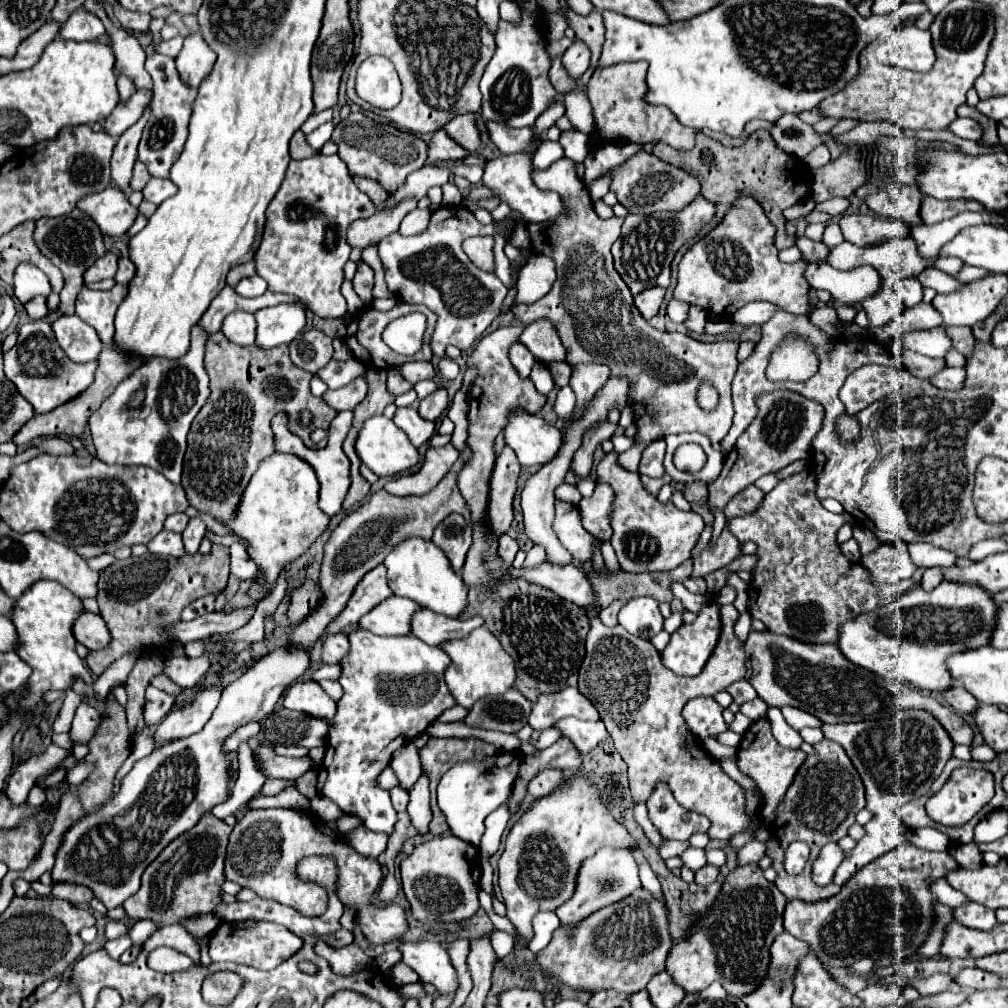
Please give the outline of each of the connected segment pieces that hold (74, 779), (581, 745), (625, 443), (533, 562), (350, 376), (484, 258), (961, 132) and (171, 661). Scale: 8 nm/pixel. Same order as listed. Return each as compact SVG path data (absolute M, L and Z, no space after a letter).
M79 763L79 765L75 765L69 771L69 775L67 775L69 785L79 785L89 775L89 771L93 771L93 763Z
M567 717L567 719L561 719L557 727L565 737L569 737L575 743L575 747L583 755L593 747L597 747L601 741L605 741L605 737L609 737L609 731L601 721L581 721L581 719Z
M613 435L611 437L611 441L614 446L614 451L617 453L622 453L632 447L635 440L635 437L628 438L625 435Z
M535 545L526 556L526 560L523 563L523 569L533 569L537 567L541 561L545 561L546 553L545 549L539 545Z
M331 359L327 363L327 369L317 371L317 375L329 385L329 389L341 389L341 387L349 385L351 381L355 381L357 377L363 377L365 365L359 363L357 359L349 359L349 361Z
M489 236L473 237L473 239L463 241L463 251L469 255L469 259L477 267L485 271L493 271L495 267L493 246L494 239Z
M955 119L947 129L955 137L961 137L961 139L977 141L977 137L981 137L981 127L977 123L973 123L973 119Z
M201 655L199 659L189 659L189 657L169 657L165 661L163 673L177 685L185 687L195 687L201 677L209 669L209 655Z

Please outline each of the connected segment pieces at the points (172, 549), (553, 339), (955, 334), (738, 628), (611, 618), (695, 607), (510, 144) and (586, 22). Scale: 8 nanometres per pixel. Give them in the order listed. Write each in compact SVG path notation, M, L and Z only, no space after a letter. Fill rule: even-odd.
M161 531L153 537L153 541L147 545L151 553L161 553L161 555L171 555L171 557L181 557L183 551L183 543L181 543L181 535L179 533L169 533L169 531Z
M535 321L535 323L527 325L523 329L519 341L525 343L527 349L541 363L565 359L565 347L561 345L561 339L559 339L557 331L553 329L553 325L547 321Z
M947 327L947 337L953 341L953 347L963 355L963 357L971 357L973 353L973 333L969 327Z
M745 611L745 613L741 613L741 617L739 617L737 625L735 625L735 633L737 633L737 637L741 641L745 641L749 631L751 631L751 615L749 615L749 611Z
M613 601L609 607L605 607L603 611L601 611L601 621L605 623L605 625L609 625L609 627L613 627L615 623L617 623L617 613L619 613L619 609L625 605L627 601Z
M674 583L671 586L674 597L682 601L684 609L698 613L704 603L709 603L713 600L713 595L706 593L705 595L693 594L689 592L681 583Z
M485 123L491 141L497 145L497 149L505 155L509 155L511 151L525 151L525 147L529 147L531 143L531 127L523 127L523 129L513 129L513 127L505 127L503 123Z
M573 9L567 11L567 19L569 19L569 27L575 31L577 39L583 41L589 51L591 51L591 69L597 67L599 57L601 57L601 49L603 49L603 35L605 35L605 27L603 27L603 19L599 11L593 11L593 15L577 15L573 13Z

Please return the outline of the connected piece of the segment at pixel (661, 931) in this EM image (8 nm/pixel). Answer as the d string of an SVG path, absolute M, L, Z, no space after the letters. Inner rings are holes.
M637 889L633 895L599 909L577 925L573 939L561 927L553 933L551 943L537 953L543 975L557 983L567 983L573 989L601 991L615 989L629 997L647 987L653 975L665 971L665 959L671 951L669 911L665 901L651 895L647 889Z

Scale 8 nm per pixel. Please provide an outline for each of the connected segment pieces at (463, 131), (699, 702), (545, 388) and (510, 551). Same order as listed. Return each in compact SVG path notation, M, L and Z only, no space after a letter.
M457 115L443 129L465 151L475 153L475 149L479 147L479 131L475 127L475 115Z
M699 697L689 701L683 707L683 719L695 735L719 735L729 729L729 725L723 719L723 707L713 703L709 697Z
M535 363L535 365L533 365L533 371L531 371L529 379L535 383L535 387L537 387L543 395L549 395L549 391L555 387L551 373L549 373L545 367L541 367L541 363Z
M503 533L503 535L499 537L499 555L501 555L501 559L503 559L507 565L511 565L517 551L519 551L517 541L515 541L513 537L509 537L507 533Z

